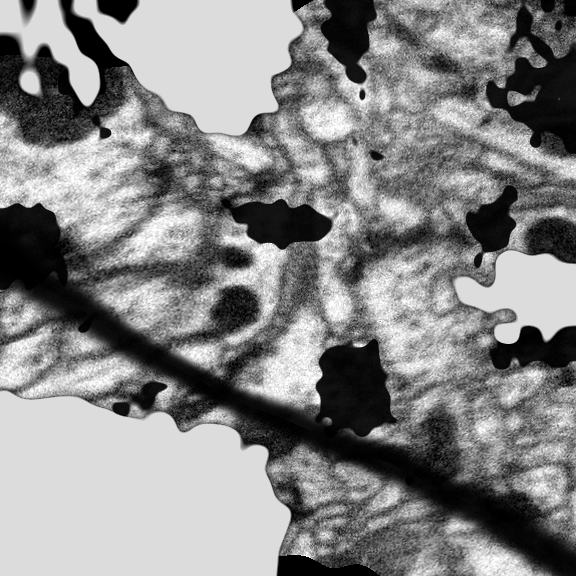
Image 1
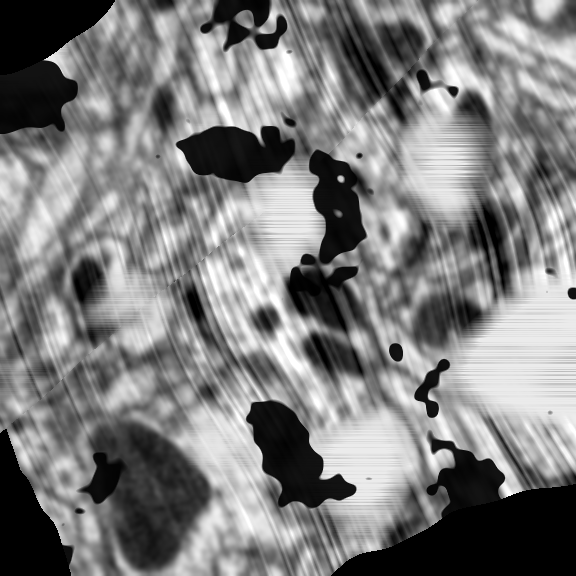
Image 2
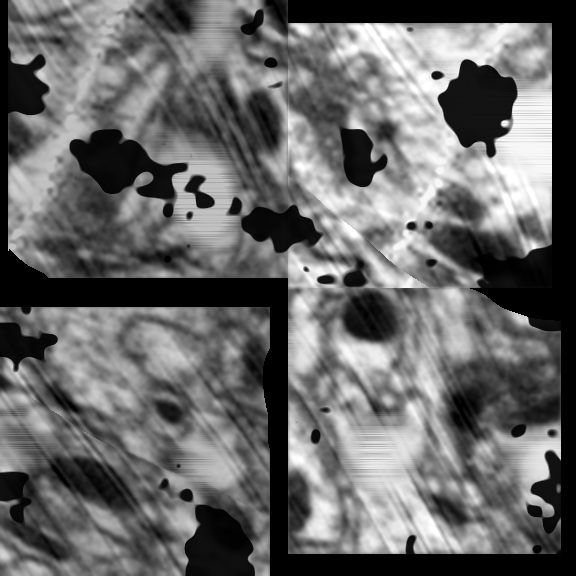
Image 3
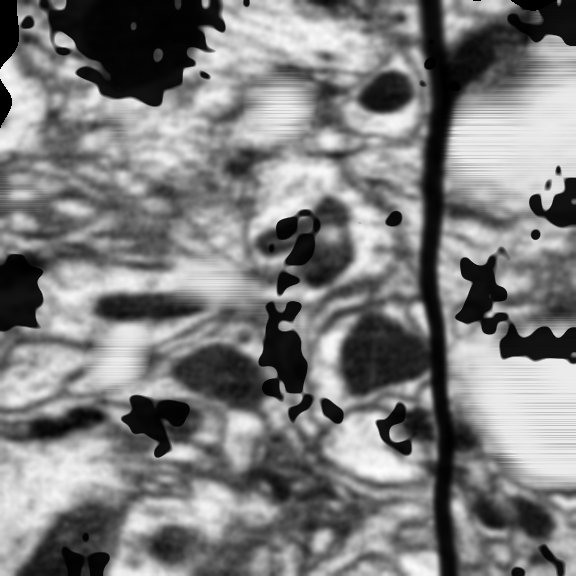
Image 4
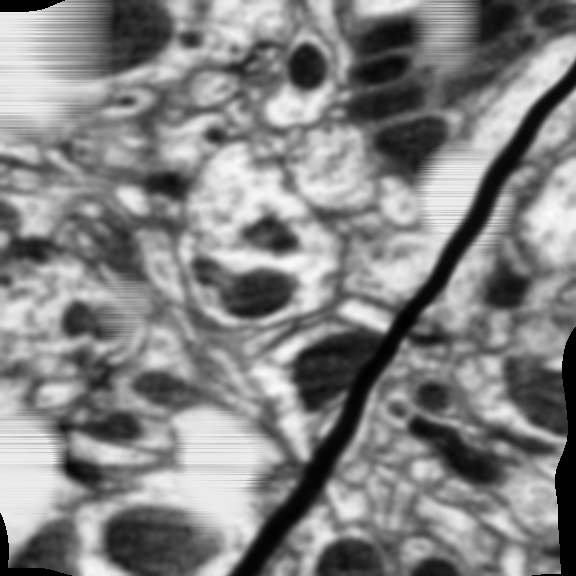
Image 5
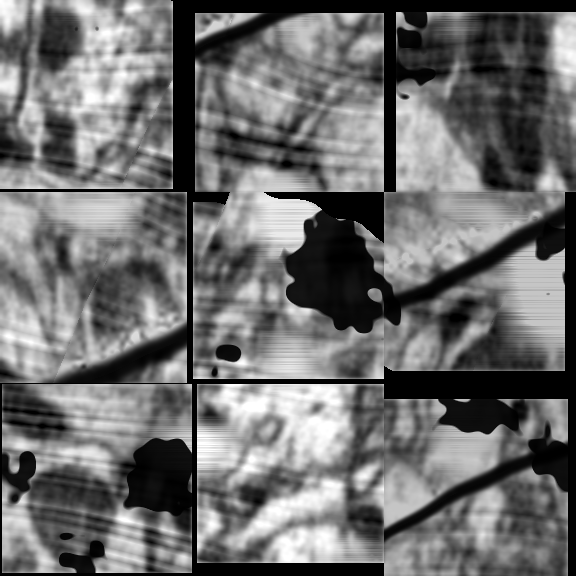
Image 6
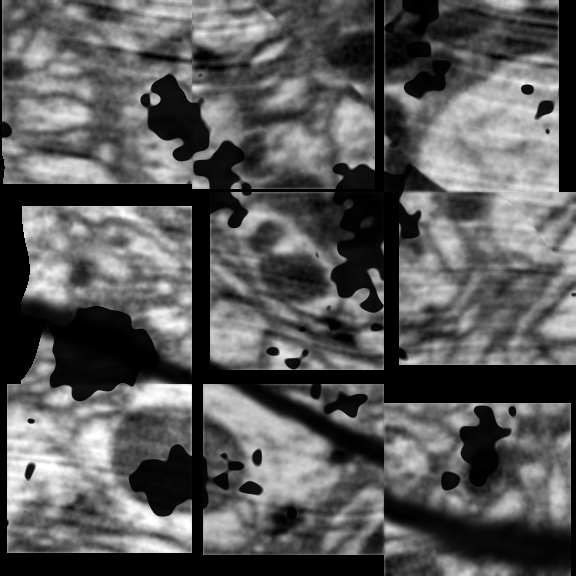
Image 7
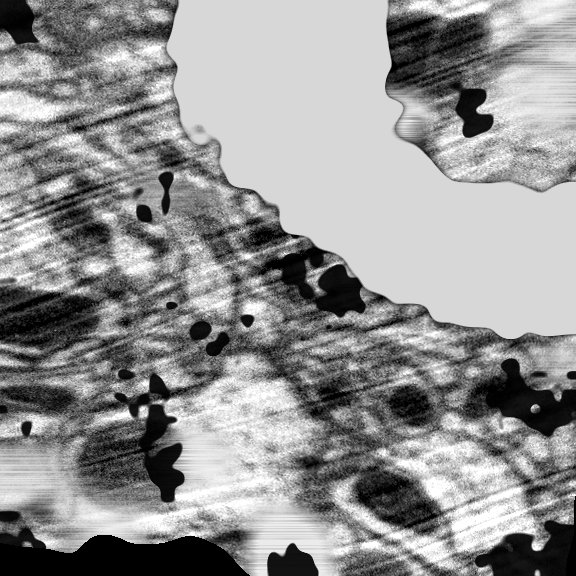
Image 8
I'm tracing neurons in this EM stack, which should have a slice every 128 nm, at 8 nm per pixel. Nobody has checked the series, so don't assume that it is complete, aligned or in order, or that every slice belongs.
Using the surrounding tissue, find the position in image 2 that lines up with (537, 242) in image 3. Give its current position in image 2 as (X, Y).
(281, 274)

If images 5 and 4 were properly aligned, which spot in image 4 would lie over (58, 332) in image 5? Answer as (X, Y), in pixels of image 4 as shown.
(84, 328)

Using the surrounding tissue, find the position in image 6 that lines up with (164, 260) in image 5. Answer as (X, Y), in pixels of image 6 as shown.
(154, 228)

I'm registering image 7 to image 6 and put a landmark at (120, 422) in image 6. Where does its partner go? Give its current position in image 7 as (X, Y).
(43, 421)

